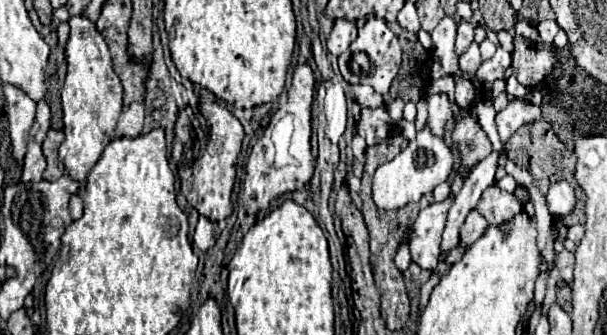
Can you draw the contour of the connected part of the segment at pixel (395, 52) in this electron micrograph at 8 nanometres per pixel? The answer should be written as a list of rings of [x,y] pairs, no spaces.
[[[370,17],[362,27],[358,27],[358,37],[352,41],[348,51],[338,57],[342,77],[348,83],[370,85],[384,97],[388,97],[390,83],[398,75],[400,61],[402,61],[402,49],[400,49],[398,37],[386,27],[382,19],[376,19],[376,17]]]

